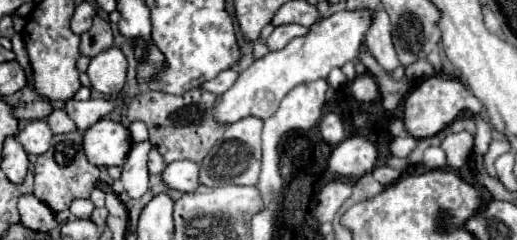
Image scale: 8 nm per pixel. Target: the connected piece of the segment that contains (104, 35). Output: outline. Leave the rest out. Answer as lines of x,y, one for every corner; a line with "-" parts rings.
95,16
91,30
81,34
81,54
97,56
99,52
105,52
107,48
113,48
111,26
105,18

